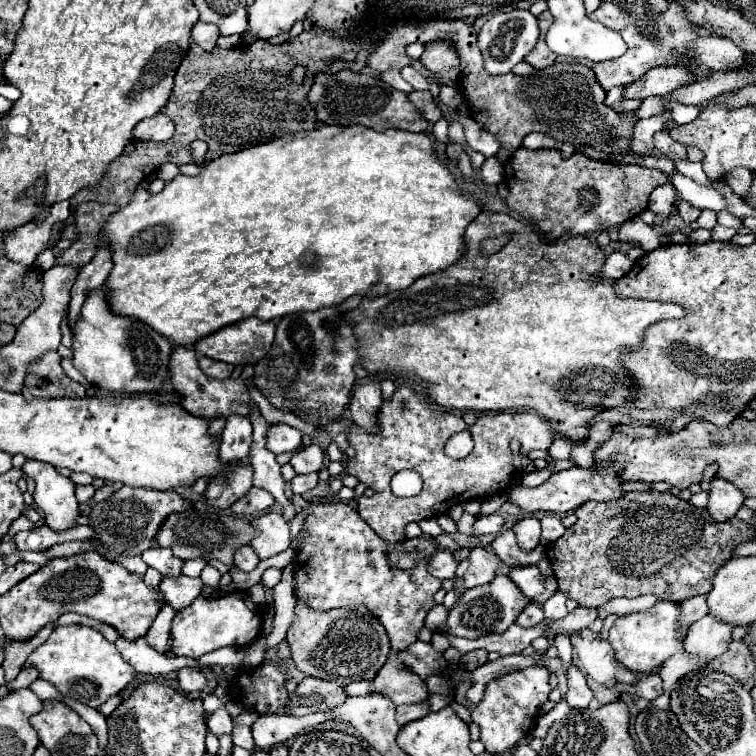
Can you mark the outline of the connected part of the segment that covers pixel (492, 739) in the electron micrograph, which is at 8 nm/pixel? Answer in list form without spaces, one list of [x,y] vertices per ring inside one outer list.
[[[534,666],[498,676],[486,684],[484,698],[478,704],[468,702],[468,698],[466,698],[466,688],[470,684],[460,686],[460,704],[464,704],[466,708],[472,710],[472,722],[476,722],[480,726],[480,740],[484,742],[488,752],[492,752],[492,754],[506,752],[508,748],[516,746],[520,738],[524,738],[532,732],[532,728],[536,724],[538,708],[548,700],[548,694],[552,690],[548,684],[548,676],[550,676],[548,668],[534,668]]]

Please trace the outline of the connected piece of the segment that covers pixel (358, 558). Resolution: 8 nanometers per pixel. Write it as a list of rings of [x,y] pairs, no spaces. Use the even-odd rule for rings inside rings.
[[[314,502],[304,522],[304,532],[306,540],[298,550],[298,562],[294,560],[294,578],[296,578],[294,590],[296,594],[306,598],[306,604],[310,608],[332,610],[332,608],[348,608],[364,604],[370,608],[374,616],[382,620],[394,650],[406,650],[410,644],[418,640],[418,632],[424,626],[424,618],[434,606],[434,594],[442,588],[442,580],[430,576],[426,558],[412,572],[386,572],[384,544],[380,544],[380,538],[360,518],[358,510],[344,502],[328,502],[328,504]]]

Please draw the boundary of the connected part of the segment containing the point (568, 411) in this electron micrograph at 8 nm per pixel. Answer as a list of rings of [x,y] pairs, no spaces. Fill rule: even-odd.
[[[480,214],[476,216],[464,234],[464,256],[460,256],[458,262],[448,266],[442,272],[428,274],[418,278],[412,286],[396,292],[388,292],[382,296],[364,296],[360,306],[350,312],[350,318],[356,322],[356,336],[358,336],[358,352],[360,352],[360,364],[368,370],[368,374],[396,374],[396,376],[410,376],[410,378],[420,378],[424,380],[422,384],[428,384],[428,398],[440,406],[446,408],[464,408],[464,410],[474,410],[474,412],[484,412],[484,410],[534,410],[548,418],[552,422],[552,428],[566,436],[572,438],[574,442],[586,440],[588,430],[590,430],[590,420],[594,420],[600,412],[610,410],[620,404],[630,404],[632,400],[632,390],[634,390],[634,380],[630,378],[628,370],[624,368],[622,362],[622,350],[628,348],[636,352],[644,340],[644,332],[648,326],[662,322],[662,320],[678,320],[684,318],[688,312],[680,304],[664,304],[664,302],[644,302],[644,300],[632,300],[632,298],[620,298],[616,296],[614,290],[614,280],[600,278],[600,268],[606,262],[604,250],[596,244],[590,242],[584,236],[560,240],[560,242],[546,242],[542,240],[542,234],[536,234],[536,230],[530,224],[524,224],[508,214],[500,214],[500,224],[496,222],[496,214]],[[502,234],[508,234],[508,242],[504,248],[500,248],[496,254],[482,254],[482,242],[488,238],[498,238]]]

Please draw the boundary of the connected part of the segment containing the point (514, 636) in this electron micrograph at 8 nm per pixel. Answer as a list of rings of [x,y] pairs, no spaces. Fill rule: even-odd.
[[[545,620],[535,627],[527,629],[520,628],[518,624],[512,624],[504,634],[486,634],[476,640],[450,636],[450,644],[462,654],[476,650],[476,648],[484,648],[488,652],[498,652],[500,656],[520,654],[534,639],[544,635],[544,626]]]

